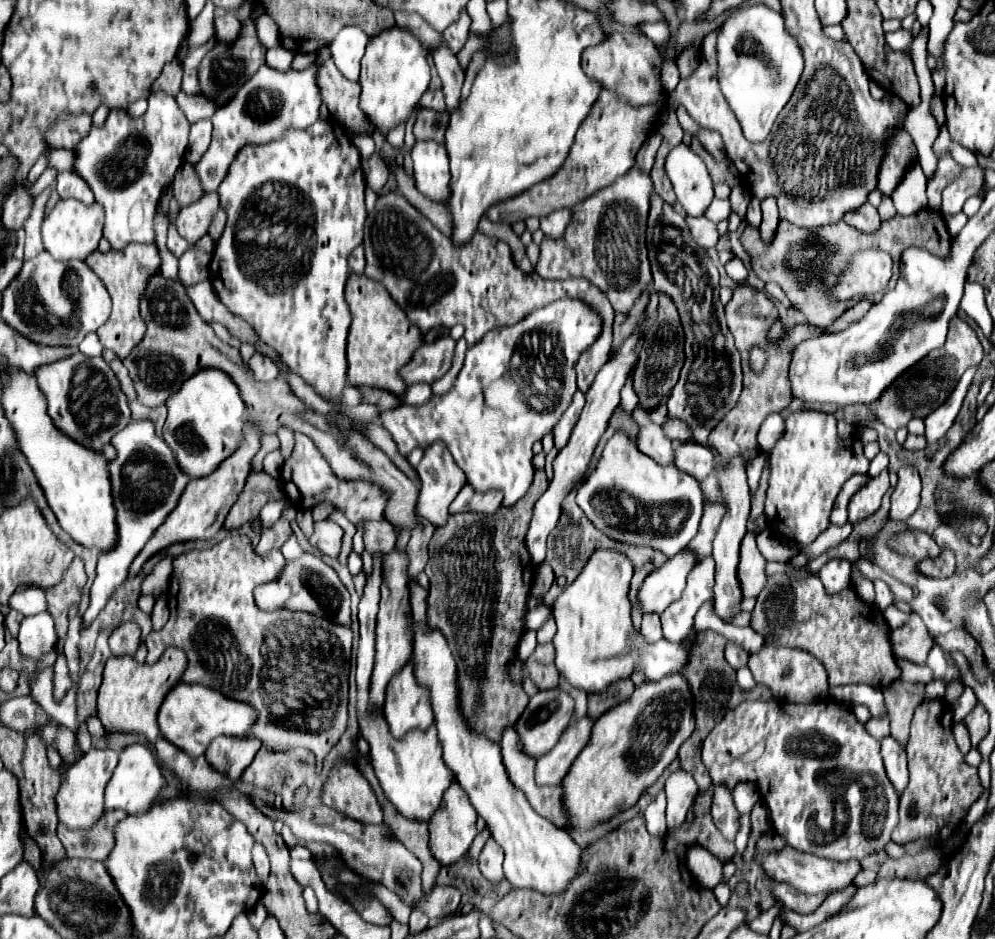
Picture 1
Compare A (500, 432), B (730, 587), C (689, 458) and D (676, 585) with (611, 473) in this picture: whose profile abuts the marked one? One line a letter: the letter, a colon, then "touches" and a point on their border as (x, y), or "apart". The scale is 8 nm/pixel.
A: apart
B: touches (701, 491)
C: touches (686, 473)
D: touches (677, 553)

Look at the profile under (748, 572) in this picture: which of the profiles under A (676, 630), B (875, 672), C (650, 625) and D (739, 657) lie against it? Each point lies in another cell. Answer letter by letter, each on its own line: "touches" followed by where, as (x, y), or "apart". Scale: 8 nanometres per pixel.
A: apart
B: touches (763, 586)
C: apart
D: apart

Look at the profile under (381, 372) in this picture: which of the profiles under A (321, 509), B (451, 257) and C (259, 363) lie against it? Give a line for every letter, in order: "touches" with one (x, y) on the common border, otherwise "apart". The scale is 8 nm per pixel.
A: apart
B: touches (394, 301)
C: apart

